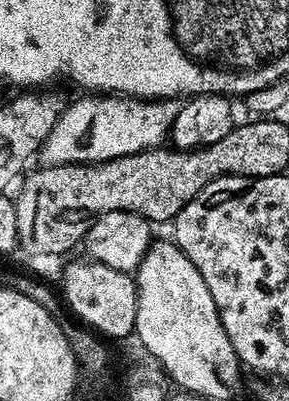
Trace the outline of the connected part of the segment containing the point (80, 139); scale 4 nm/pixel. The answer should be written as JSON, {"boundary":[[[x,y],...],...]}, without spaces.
{"boundary":[[[88,93],[85,99],[69,102],[60,112],[54,129],[44,139],[39,149],[41,164],[105,163],[114,157],[150,151],[169,138],[174,117],[180,111],[175,99],[145,101],[111,93]]]}

